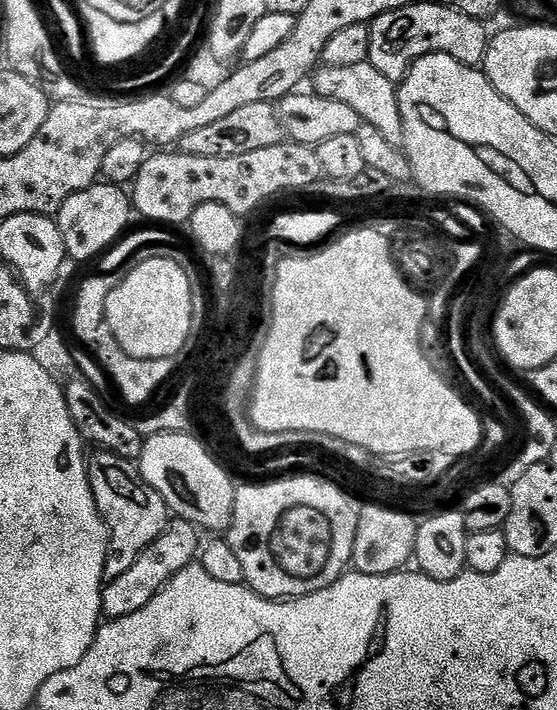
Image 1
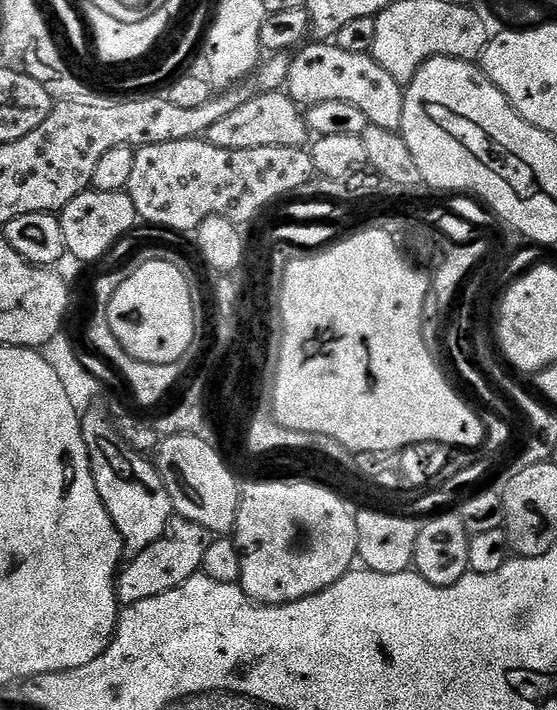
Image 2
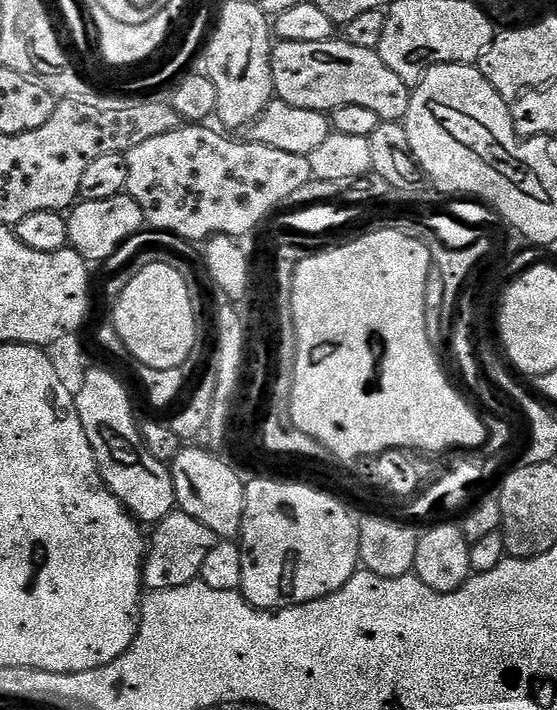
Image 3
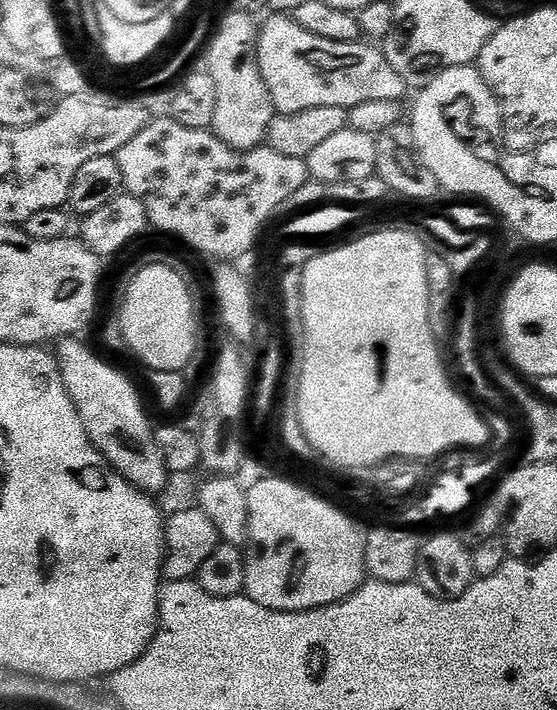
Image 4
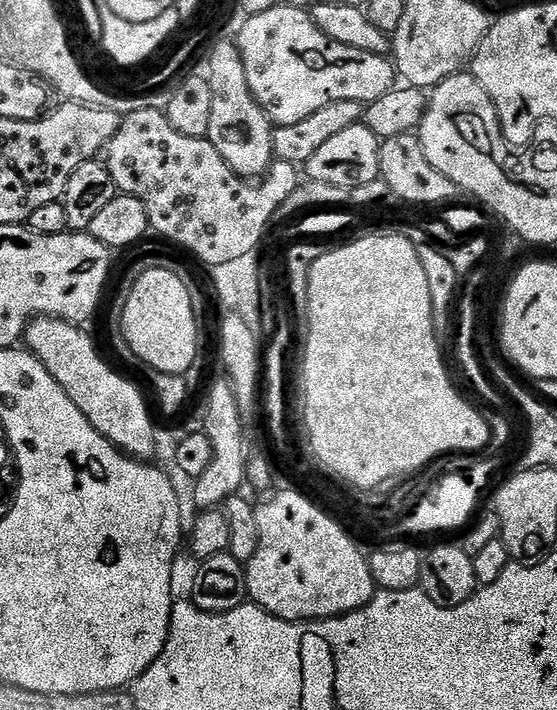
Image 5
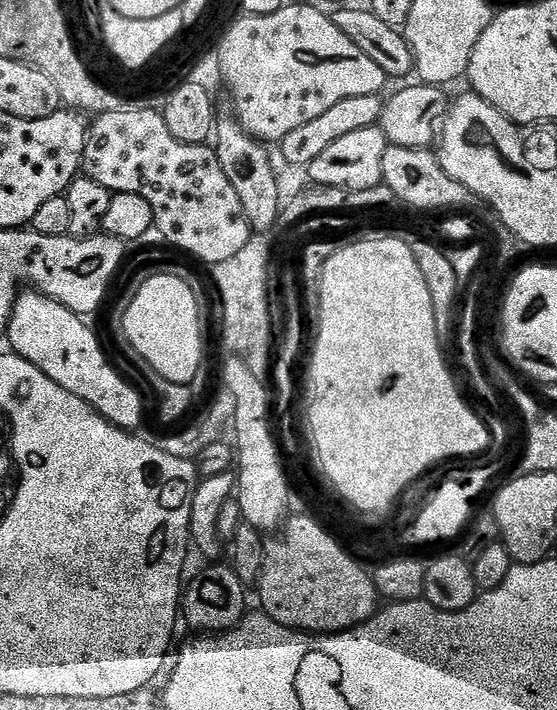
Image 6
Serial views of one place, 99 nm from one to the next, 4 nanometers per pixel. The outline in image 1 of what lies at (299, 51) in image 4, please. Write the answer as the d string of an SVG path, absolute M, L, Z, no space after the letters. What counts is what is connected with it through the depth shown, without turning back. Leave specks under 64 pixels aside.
M324 64L317 67L311 77L311 91L322 98L334 98L334 102L346 102L346 106L358 110L363 123L374 126L386 139L398 145L404 143L404 123L402 122L402 110L400 109L400 93L397 85L382 70L374 65L358 64L356 66L330 66Z

